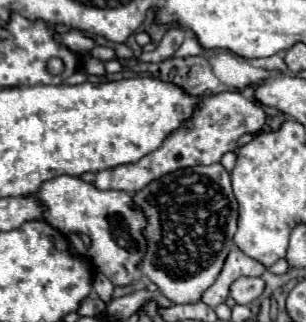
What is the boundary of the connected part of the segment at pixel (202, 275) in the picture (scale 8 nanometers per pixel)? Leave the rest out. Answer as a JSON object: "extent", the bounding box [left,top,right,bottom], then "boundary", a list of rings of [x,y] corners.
{"extent":[133,164,237,304],"boundary":[[[221,164],[211,166],[193,166],[171,172],[159,180],[153,180],[141,192],[133,196],[133,202],[145,212],[149,226],[145,228],[147,254],[141,262],[141,272],[149,276],[159,290],[173,300],[173,304],[193,304],[199,302],[203,292],[217,280],[221,274],[223,262],[233,244],[233,234],[237,230],[237,202],[231,190],[229,172]]]}

